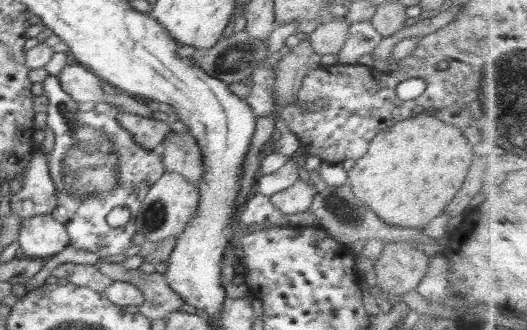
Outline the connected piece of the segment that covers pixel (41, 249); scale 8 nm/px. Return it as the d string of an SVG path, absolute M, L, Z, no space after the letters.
M50 214L22 219L18 244L27 258L45 261L69 245L66 227Z

